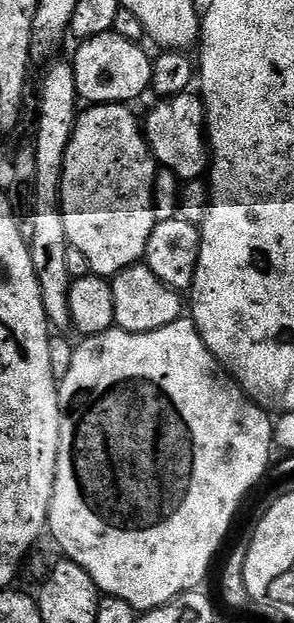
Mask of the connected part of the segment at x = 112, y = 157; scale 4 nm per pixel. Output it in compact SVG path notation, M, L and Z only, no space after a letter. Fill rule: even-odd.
M97 103L88 106L78 112L75 127L71 130L71 140L65 149L63 157L63 172L59 185L59 208L63 210L63 220L65 221L65 233L67 242L72 248L79 250L79 255L88 263L90 274L102 275L104 277L114 277L119 271L131 267L134 263L140 262L147 254L149 237L153 233L156 225L155 217L155 176L157 164L151 155L151 150L147 147L147 136L144 135L140 120L135 120L135 115L131 112L130 106L121 103Z

